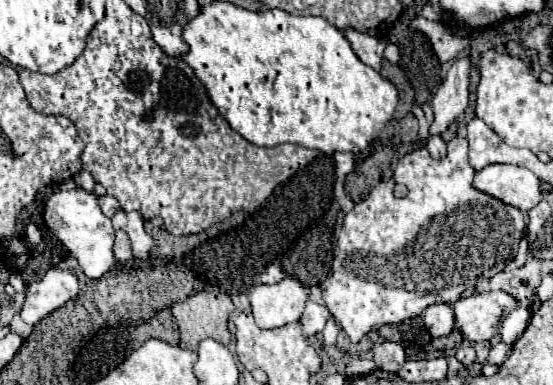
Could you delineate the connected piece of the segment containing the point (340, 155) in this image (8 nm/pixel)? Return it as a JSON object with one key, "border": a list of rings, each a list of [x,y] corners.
{"border":[[[336,152],[333,155],[335,164],[335,183],[333,188],[333,197],[334,197],[334,190],[336,190],[336,186],[340,184],[340,186],[344,186],[345,191],[345,179],[346,176],[354,170],[355,162],[352,160],[352,154],[347,154],[344,152]]]}

